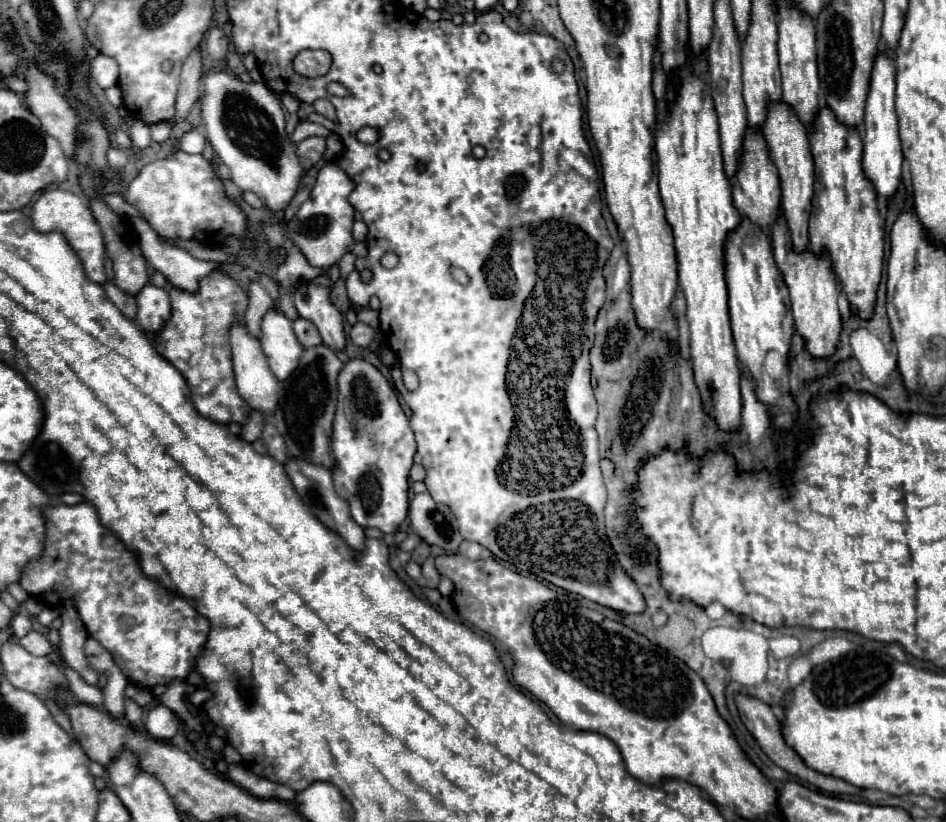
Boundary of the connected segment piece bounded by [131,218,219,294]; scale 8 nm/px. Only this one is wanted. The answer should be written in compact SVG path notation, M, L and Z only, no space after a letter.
M133 218L133 232L137 234L145 260L161 272L175 288L197 294L199 280L219 268L217 262L203 262L193 258L187 250L169 246L163 238L141 218Z

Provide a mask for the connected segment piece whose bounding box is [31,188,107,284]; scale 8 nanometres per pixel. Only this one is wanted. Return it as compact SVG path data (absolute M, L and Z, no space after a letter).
M59 188L57 190L47 190L33 204L31 220L33 220L33 228L39 230L39 232L61 232L67 238L69 246L81 256L87 276L97 284L107 282L105 270L103 270L103 252L105 252L103 234L101 234L101 228L99 228L95 216L91 214L89 204L83 196L77 196L73 192L59 190Z

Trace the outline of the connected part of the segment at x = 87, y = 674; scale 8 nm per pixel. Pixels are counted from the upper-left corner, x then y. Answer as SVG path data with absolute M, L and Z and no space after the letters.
M65 600L63 610L61 610L61 618L63 618L63 626L59 628L59 638L61 638L59 654L67 666L77 670L85 682L95 686L99 674L87 666L87 656L83 652L83 644L89 634L87 634L83 622L79 620L79 614L73 606L73 600Z

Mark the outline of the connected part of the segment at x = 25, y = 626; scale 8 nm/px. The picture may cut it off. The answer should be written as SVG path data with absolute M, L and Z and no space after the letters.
M15 614L13 616L13 622L11 622L11 630L17 638L23 638L25 634L31 632L31 620L29 616L23 616L23 614Z

